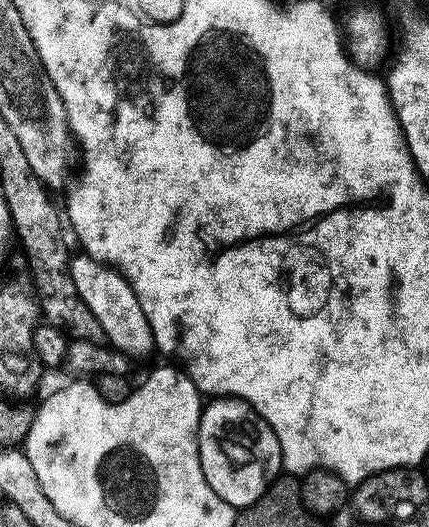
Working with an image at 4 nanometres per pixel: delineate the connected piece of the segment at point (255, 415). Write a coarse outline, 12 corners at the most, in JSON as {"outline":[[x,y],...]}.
{"outline":[[250,403],[201,408],[203,477],[234,509],[282,474],[277,434]]}

